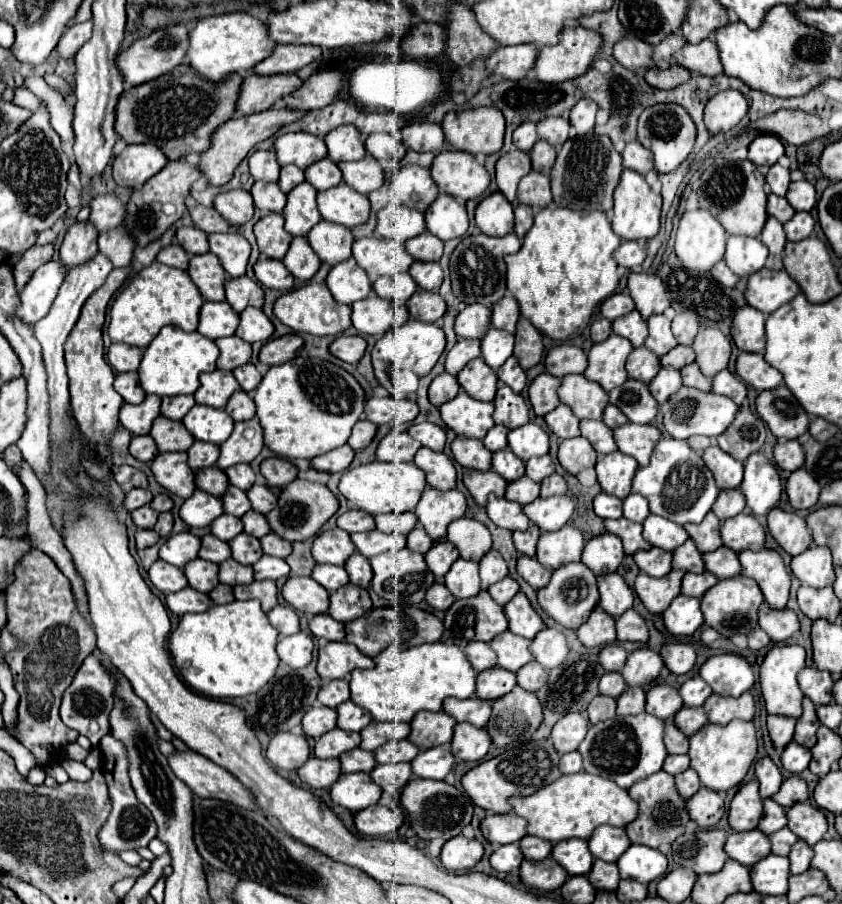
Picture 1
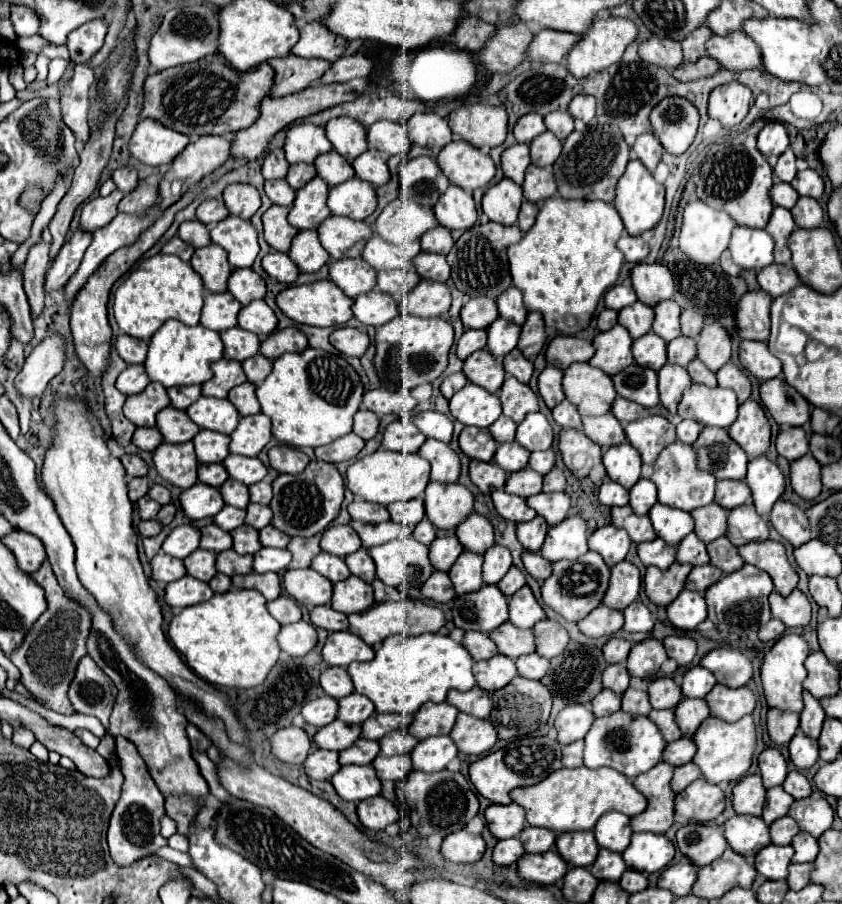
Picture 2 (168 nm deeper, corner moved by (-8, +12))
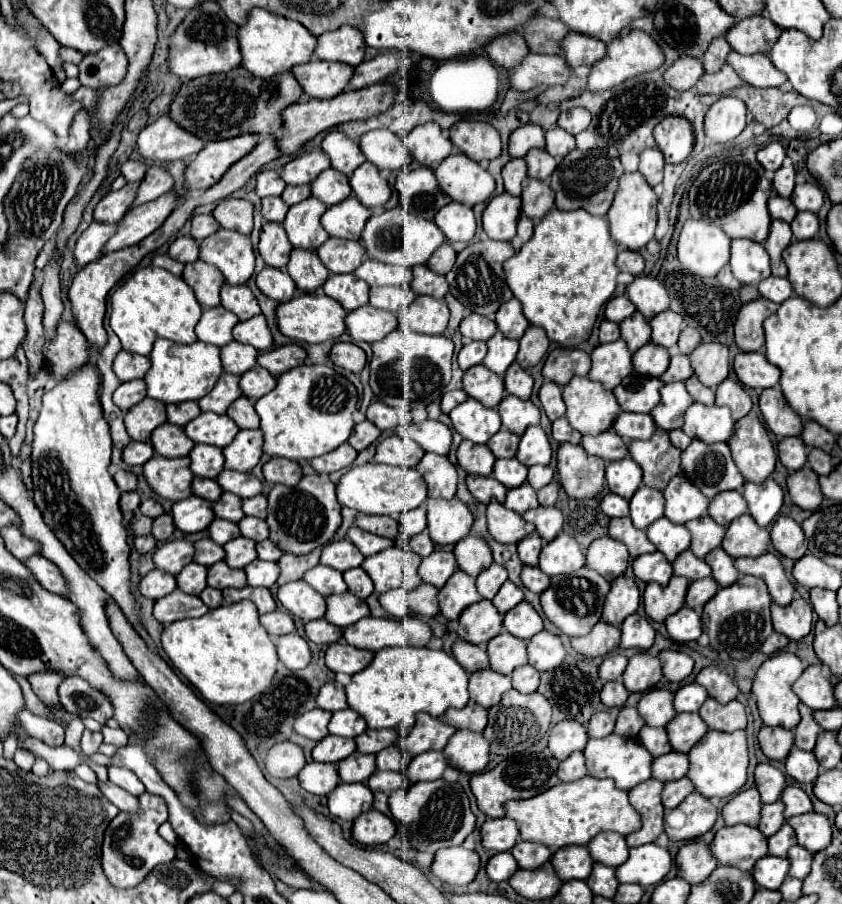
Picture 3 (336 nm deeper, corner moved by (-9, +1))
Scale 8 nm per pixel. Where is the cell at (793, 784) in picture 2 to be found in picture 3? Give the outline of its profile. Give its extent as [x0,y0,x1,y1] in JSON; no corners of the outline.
[781,785,813,817]

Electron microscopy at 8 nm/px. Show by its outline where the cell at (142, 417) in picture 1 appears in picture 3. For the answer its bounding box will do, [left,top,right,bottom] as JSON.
[125,397,167,441]

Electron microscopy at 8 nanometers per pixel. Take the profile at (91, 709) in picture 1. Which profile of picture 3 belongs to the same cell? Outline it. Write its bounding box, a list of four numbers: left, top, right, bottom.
[59,677,113,725]

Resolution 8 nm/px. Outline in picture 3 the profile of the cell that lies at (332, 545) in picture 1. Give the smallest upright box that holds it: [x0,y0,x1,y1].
[321,539,365,571]

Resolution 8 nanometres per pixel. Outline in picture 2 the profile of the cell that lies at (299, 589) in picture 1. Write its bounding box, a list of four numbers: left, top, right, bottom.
[284,568,332,606]

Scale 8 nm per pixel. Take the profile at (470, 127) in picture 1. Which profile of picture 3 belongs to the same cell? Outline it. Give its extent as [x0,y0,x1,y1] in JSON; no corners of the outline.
[449,119,501,161]

